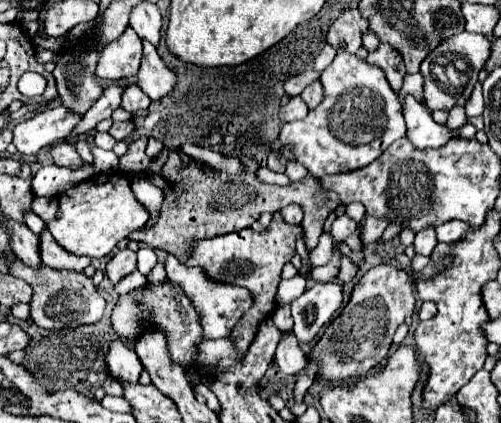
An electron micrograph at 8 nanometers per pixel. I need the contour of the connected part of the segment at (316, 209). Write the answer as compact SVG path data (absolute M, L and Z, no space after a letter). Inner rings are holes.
M161 149L157 157L153 157L149 169L145 171L147 179L161 187L165 193L165 199L161 203L159 219L153 225L145 225L139 231L133 231L129 235L131 241L145 243L153 249L163 249L167 253L173 253L179 261L185 259L187 249L191 241L195 239L207 239L217 237L233 231L241 231L245 227L251 227L259 219L261 213L275 213L283 209L289 203L301 205L305 213L305 245L307 251L315 249L319 243L319 237L323 233L323 223L327 215L339 207L339 197L333 191L323 189L321 181L313 175L307 175L299 183L289 183L287 187L281 185L267 185L257 179L259 163L247 155L235 155L243 163L243 173L229 175L221 169L215 169L211 165L199 163L191 159L181 149Z

